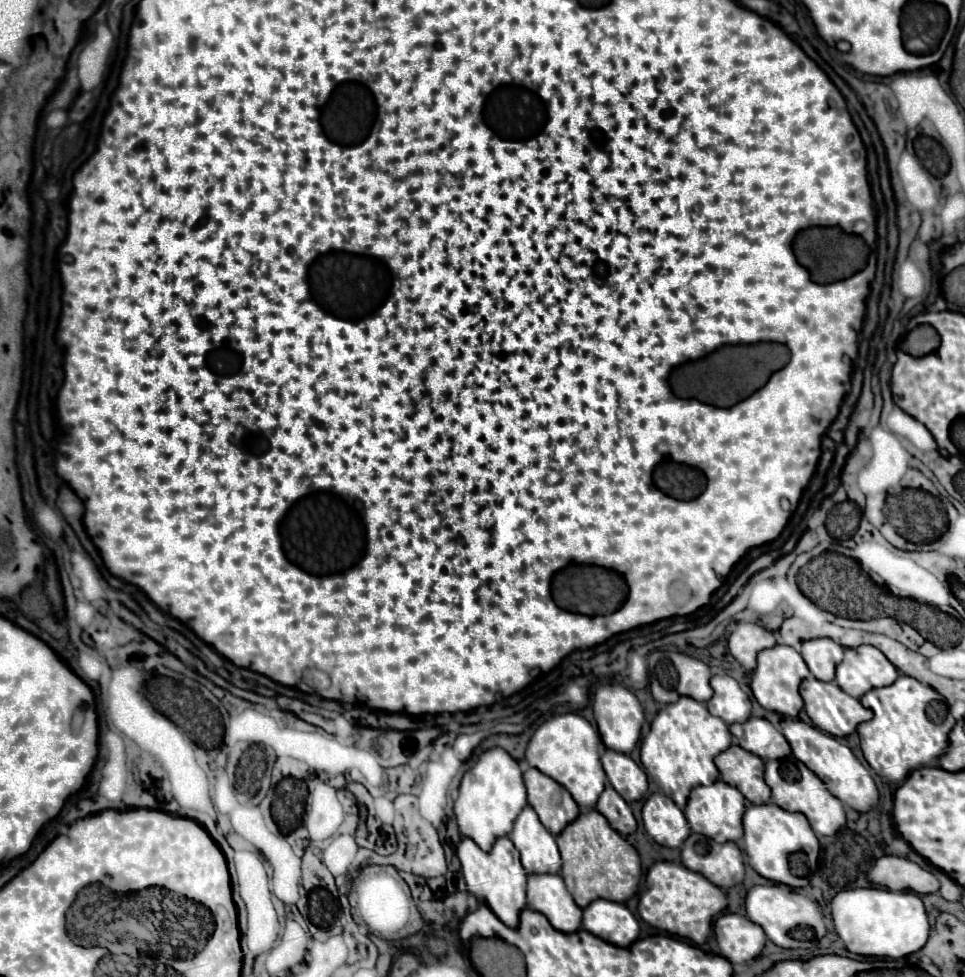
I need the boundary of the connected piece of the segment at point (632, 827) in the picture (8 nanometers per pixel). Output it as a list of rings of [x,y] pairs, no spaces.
[[[606,785],[606,789],[602,791],[602,795],[596,803],[596,809],[608,819],[610,827],[614,831],[618,831],[620,835],[630,835],[636,831],[636,819],[634,819],[630,807],[610,785]]]

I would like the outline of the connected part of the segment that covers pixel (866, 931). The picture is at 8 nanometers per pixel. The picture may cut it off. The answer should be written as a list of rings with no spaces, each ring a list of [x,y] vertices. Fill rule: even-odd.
[[[880,887],[840,891],[832,899],[832,917],[836,933],[844,941],[846,949],[864,957],[892,957],[900,959],[920,951],[930,933],[928,915],[922,899],[910,891],[888,891]]]

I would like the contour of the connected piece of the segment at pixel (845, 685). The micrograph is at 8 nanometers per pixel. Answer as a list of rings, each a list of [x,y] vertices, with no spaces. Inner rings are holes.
[[[872,645],[844,649],[844,659],[836,665],[836,683],[842,691],[856,699],[860,699],[870,689],[892,685],[896,677],[898,671],[894,665],[890,665],[884,653]]]

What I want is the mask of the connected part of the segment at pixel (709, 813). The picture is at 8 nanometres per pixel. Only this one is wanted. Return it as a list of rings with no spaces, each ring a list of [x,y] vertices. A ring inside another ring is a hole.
[[[716,781],[710,787],[694,787],[684,813],[686,813],[688,825],[694,833],[702,833],[718,843],[726,843],[726,841],[738,841],[742,837],[744,809],[746,809],[744,795],[736,787],[732,787],[724,781]]]

